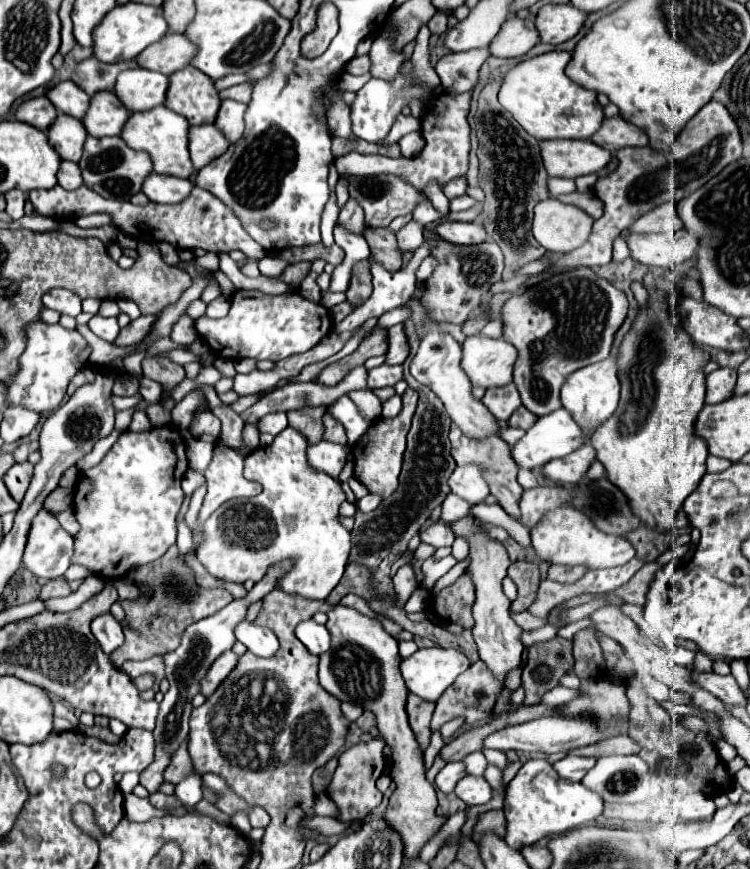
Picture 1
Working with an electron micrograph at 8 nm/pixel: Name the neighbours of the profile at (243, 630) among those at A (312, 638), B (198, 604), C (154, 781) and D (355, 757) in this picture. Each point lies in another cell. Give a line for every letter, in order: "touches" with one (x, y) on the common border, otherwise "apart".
A: apart
B: apart
C: touches (234, 629)
D: apart

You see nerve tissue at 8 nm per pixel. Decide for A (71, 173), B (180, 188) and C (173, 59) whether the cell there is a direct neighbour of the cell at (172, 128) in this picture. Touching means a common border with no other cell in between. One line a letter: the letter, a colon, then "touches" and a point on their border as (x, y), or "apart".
A: apart
B: touches (171, 175)
C: apart

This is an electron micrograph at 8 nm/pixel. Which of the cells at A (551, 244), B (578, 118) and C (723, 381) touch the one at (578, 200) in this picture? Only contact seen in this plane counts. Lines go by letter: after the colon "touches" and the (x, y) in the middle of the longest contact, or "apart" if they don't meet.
A: touches (576, 206)
B: apart
C: apart

